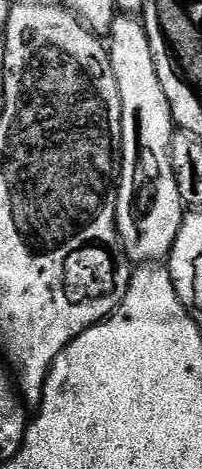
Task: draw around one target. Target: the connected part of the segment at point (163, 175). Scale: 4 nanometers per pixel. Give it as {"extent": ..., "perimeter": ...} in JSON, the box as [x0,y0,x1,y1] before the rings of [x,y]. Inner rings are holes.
{"extent":[109,16,185,263],"perimeter":[[[116,16],[109,34],[109,52],[117,91],[121,95],[123,132],[121,164],[113,194],[115,226],[123,252],[132,262],[157,263],[170,254],[185,216],[185,206],[181,191],[177,191],[177,179],[173,175],[169,155],[177,126],[171,115],[169,99],[165,99],[161,79],[157,79],[149,35],[138,16]]]}

